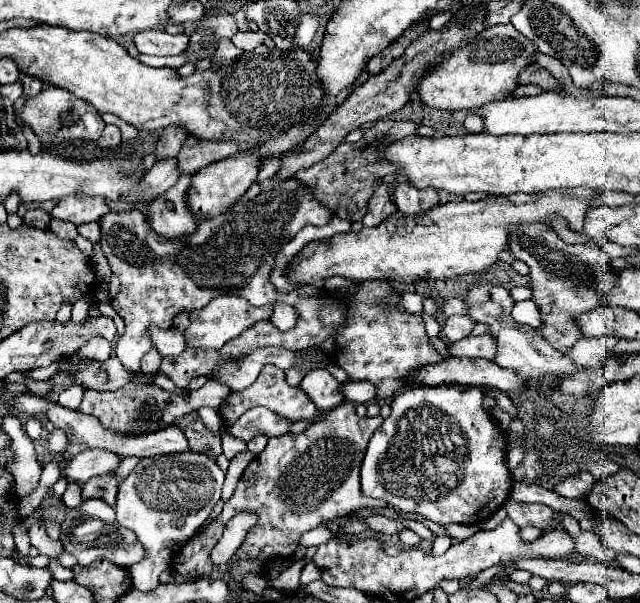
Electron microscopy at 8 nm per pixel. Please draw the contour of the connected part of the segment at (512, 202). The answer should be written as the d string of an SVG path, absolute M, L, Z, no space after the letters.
M570 188L570 190L552 190L540 194L510 194L510 196L488 196L486 200L478 202L450 202L440 204L430 210L430 214L420 216L404 216L400 212L388 216L374 228L362 228L360 232L346 232L336 234L322 242L310 242L298 258L290 264L290 280L294 284L312 284L322 288L324 280L330 276L344 276L352 280L396 280L396 282L414 282L416 278L452 278L460 274L482 272L498 262L500 252L510 248L510 234L514 226L520 224L544 224L552 228L556 218L562 218L566 226L574 232L580 232L584 226L586 214L592 210L592 198L598 198L596 190L588 188Z

